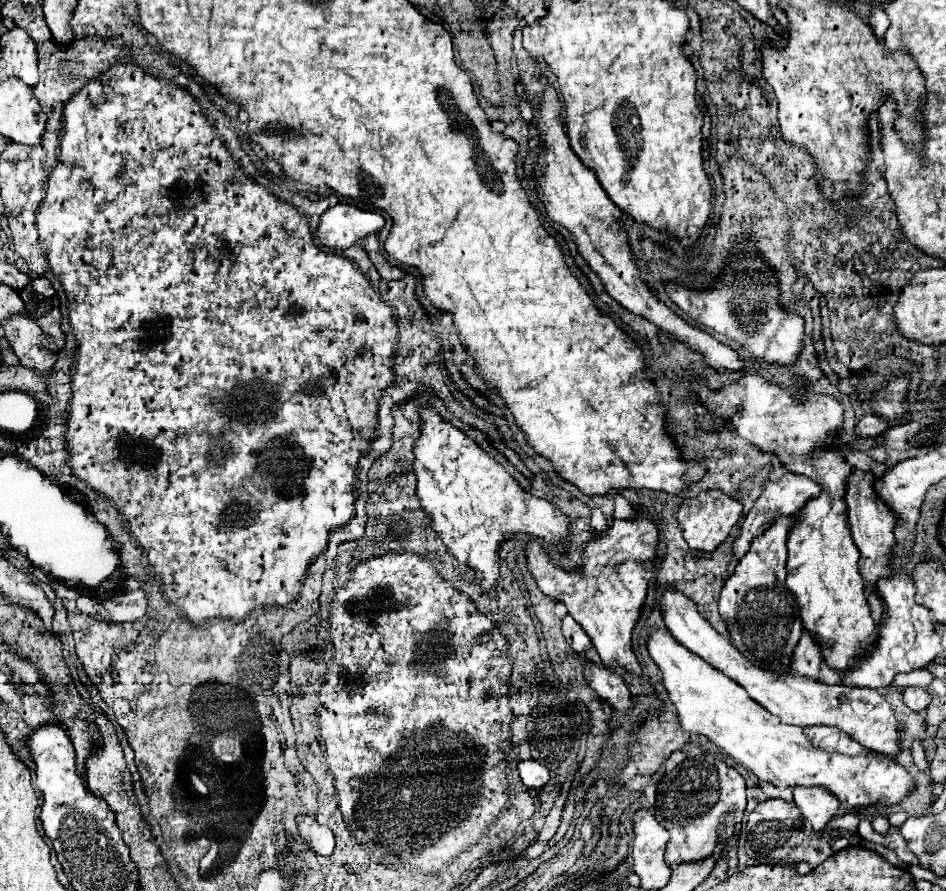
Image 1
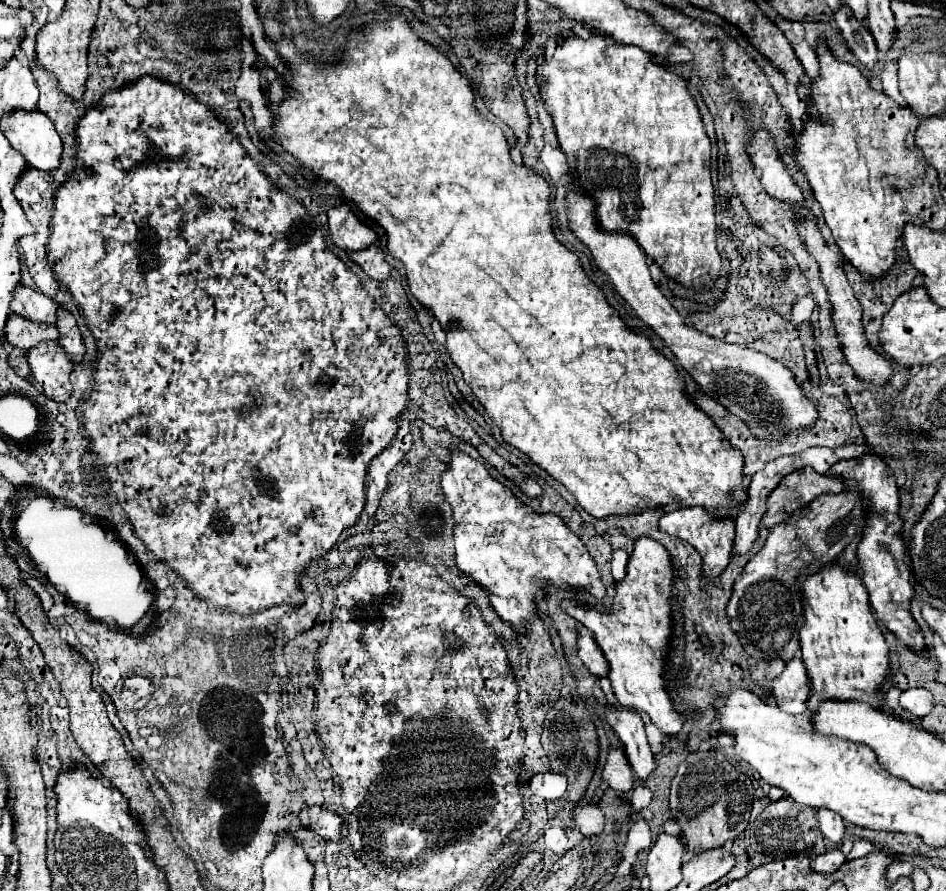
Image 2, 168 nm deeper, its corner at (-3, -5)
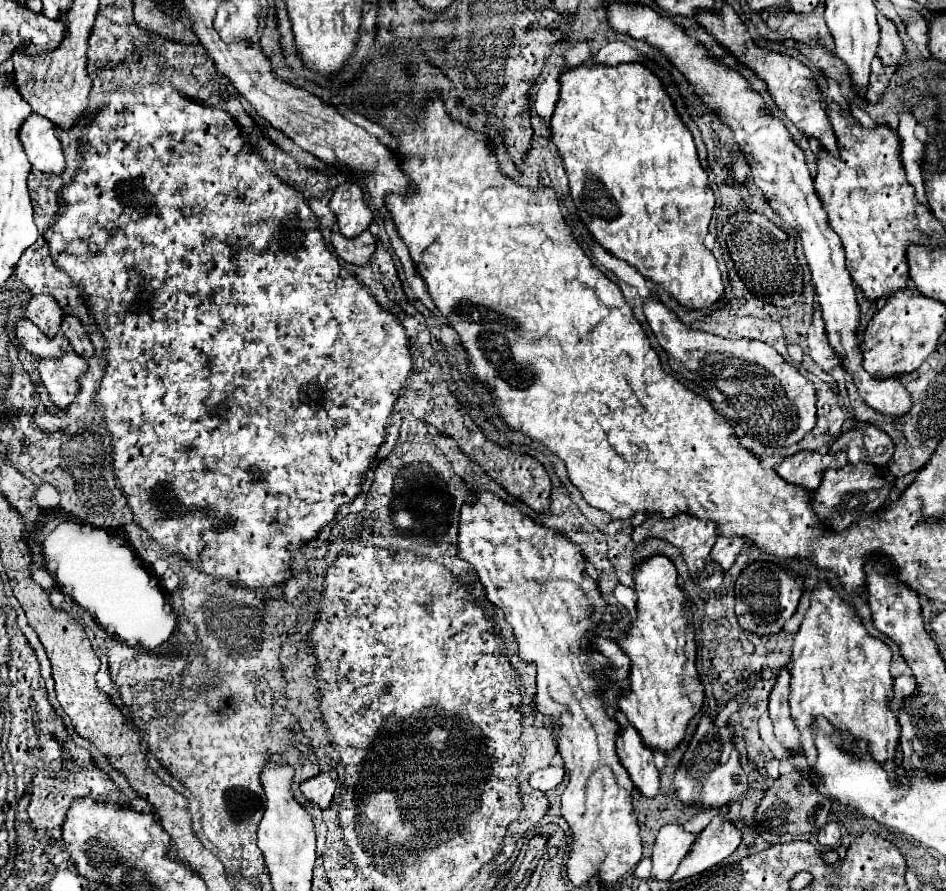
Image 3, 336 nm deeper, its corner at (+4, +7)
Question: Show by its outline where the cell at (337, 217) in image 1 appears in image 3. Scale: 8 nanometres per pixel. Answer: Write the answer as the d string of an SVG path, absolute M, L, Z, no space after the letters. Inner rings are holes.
M358 183L340 185L330 199L330 209L336 213L340 233L346 237L360 235L372 221L372 211L364 203L364 193Z

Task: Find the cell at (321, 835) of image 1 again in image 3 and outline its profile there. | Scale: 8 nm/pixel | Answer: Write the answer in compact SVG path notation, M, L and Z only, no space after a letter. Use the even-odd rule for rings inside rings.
M326 771L326 773L318 773L316 777L304 781L300 785L300 791L306 795L308 801L316 803L320 809L326 809L332 801L332 795L336 791L336 771Z

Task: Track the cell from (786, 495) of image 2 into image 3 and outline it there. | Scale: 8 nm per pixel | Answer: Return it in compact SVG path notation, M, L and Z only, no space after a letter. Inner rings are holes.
M798 451L796 455L790 455L780 463L776 467L776 473L792 485L800 485L804 489L816 491L820 487L822 473L826 469L844 467L846 463L848 463L846 453L820 455L816 451Z

